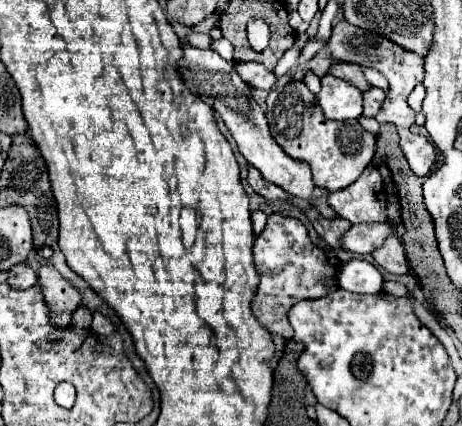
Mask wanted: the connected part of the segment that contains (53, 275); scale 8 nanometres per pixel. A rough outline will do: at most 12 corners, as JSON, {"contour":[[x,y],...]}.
{"contour":[[53,265],[39,269],[53,325],[69,325],[81,293]]}

